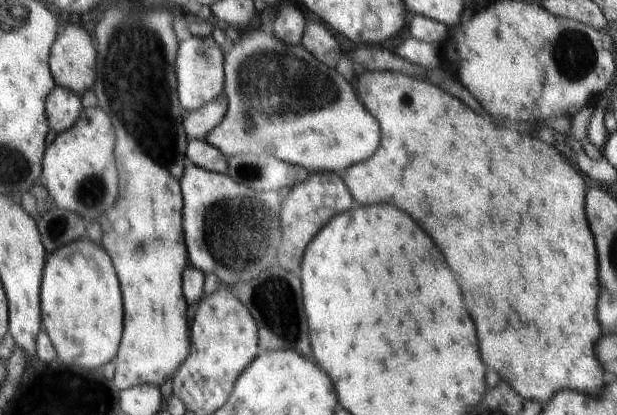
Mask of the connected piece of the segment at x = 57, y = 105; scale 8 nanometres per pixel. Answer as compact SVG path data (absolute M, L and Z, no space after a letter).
M57 86L53 91L53 99L49 99L49 123L50 129L56 133L71 129L80 119L81 99L77 93L69 88Z

